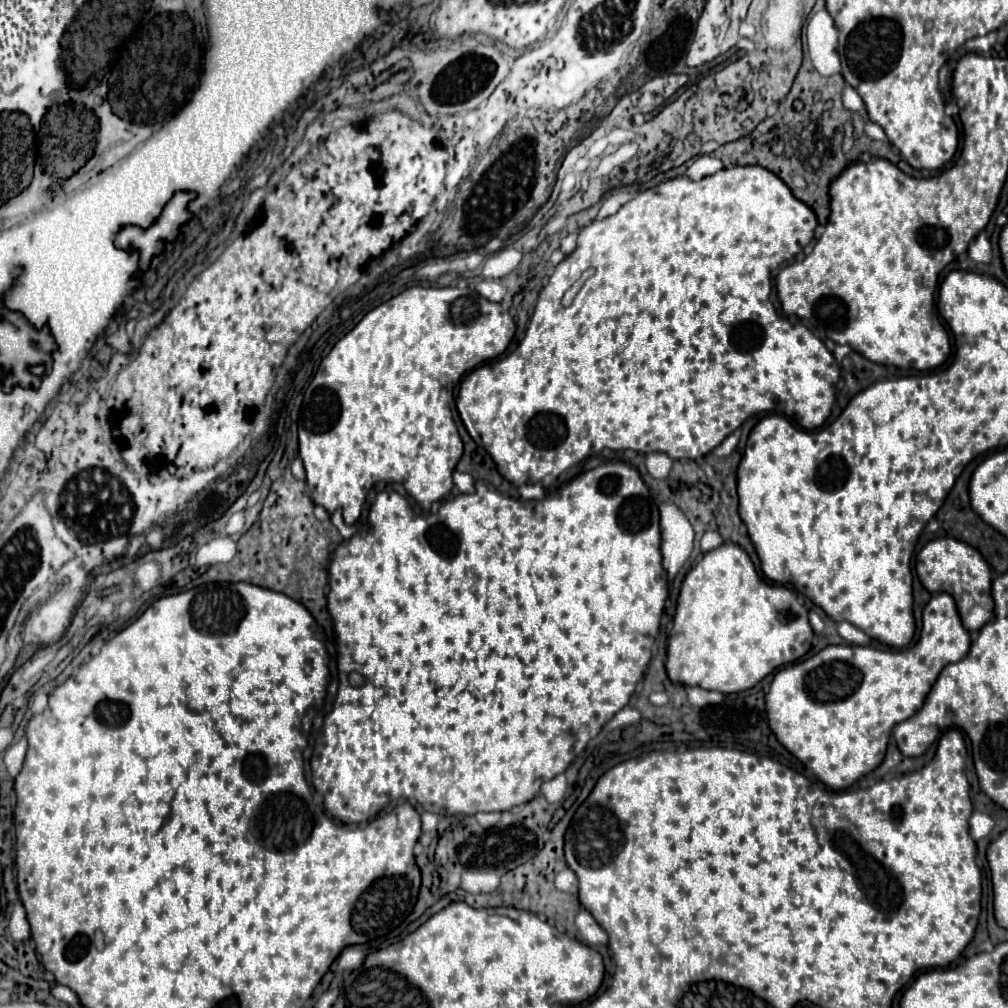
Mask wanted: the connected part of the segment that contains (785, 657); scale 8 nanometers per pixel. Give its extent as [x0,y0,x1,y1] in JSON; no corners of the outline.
[668,543,814,693]

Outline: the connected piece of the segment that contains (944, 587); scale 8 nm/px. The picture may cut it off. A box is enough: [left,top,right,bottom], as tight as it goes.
[916,537,994,631]

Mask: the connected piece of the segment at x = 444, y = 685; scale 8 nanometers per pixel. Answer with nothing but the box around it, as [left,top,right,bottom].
[310,461,668,823]

